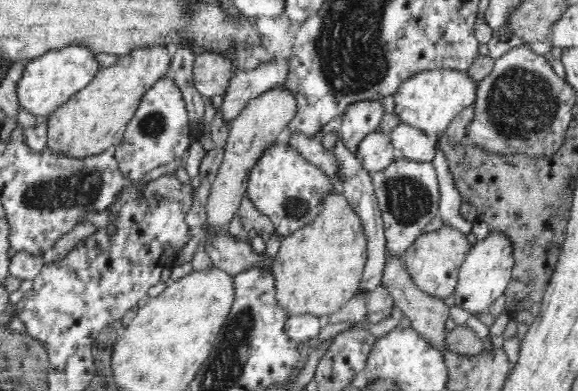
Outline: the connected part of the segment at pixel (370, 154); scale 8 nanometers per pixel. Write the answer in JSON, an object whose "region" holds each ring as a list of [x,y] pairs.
{"region":[[[375,130],[356,143],[354,154],[372,175],[383,169],[396,154],[390,134]]]}

